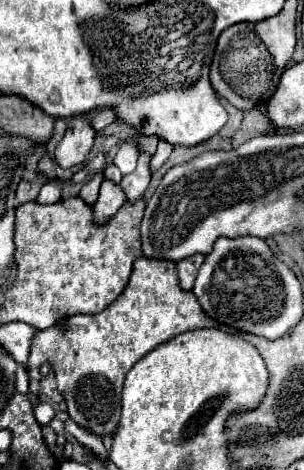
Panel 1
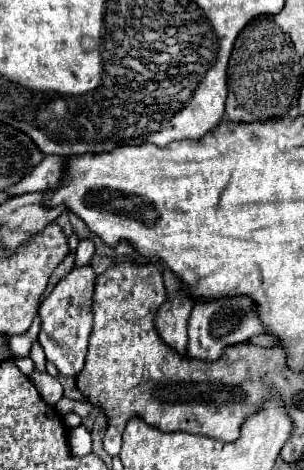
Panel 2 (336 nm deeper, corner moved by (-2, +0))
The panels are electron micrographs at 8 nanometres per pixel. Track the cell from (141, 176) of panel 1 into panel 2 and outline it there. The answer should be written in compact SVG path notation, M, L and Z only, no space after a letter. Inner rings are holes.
M89 265L77 267L53 287L53 291L47 295L47 299L41 305L39 343L47 359L59 369L59 373L69 375L69 377L75 377L83 369L87 341L89 341L89 333L93 325L93 313L91 313L93 285L95 285L93 269Z

